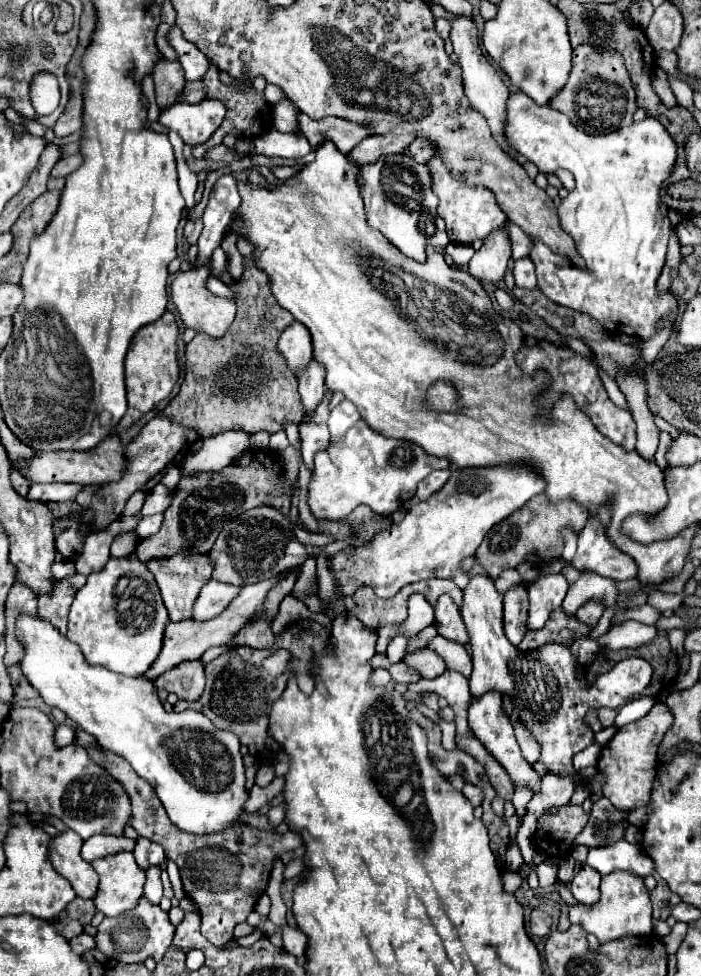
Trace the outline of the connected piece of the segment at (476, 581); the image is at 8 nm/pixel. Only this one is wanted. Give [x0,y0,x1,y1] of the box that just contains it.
[461,576,651,802]

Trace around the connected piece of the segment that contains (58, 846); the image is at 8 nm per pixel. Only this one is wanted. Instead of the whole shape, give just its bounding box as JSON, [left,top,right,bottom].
[49,830,99,898]

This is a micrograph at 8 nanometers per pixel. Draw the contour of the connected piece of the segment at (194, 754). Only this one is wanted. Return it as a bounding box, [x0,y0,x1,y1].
[17,616,249,834]

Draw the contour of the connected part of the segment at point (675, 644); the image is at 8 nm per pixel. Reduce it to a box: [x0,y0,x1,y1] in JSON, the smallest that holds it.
[669,628,685,656]

